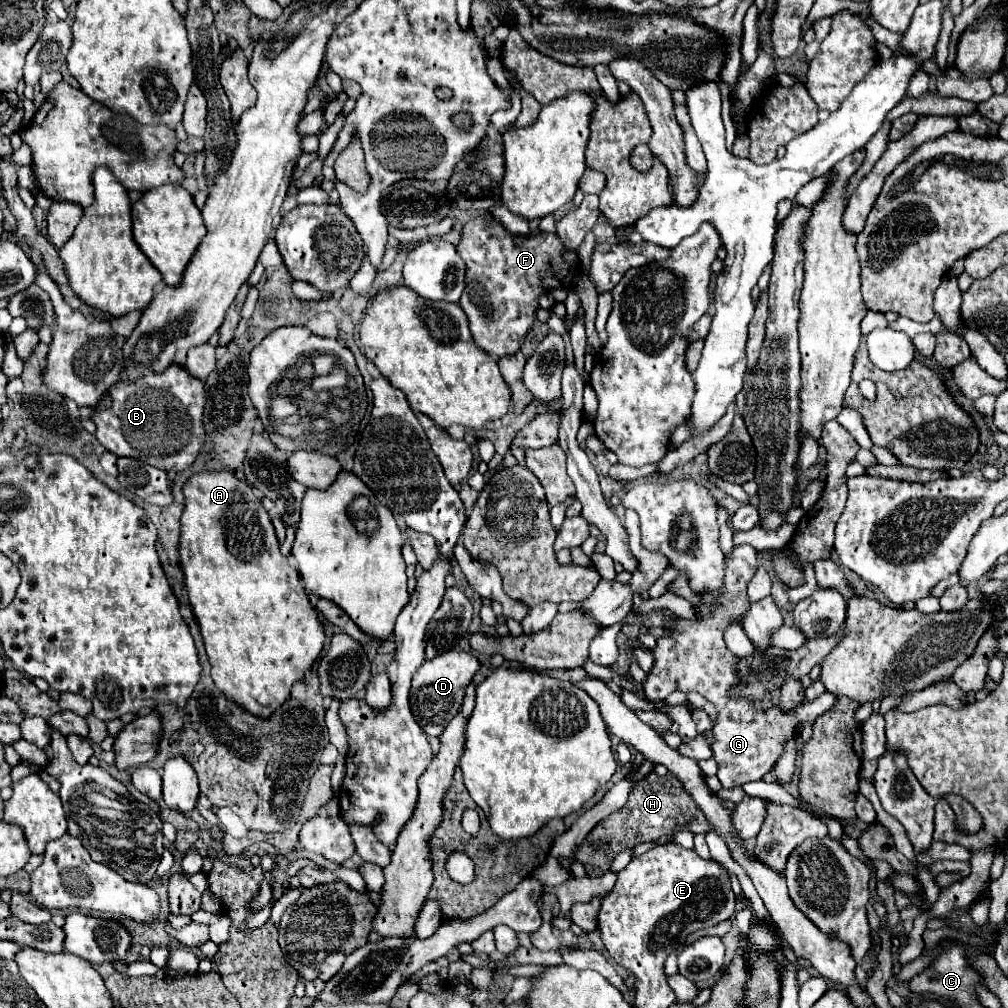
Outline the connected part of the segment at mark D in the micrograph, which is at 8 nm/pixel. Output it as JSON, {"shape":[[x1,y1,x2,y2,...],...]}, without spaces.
{"shape":[[450,650,434,660,426,660,418,672,412,678,412,688,410,688,410,706,416,722,422,726,422,730,428,736,440,736,448,722,454,718,454,714,460,712,462,700,464,700,464,690,472,682,472,678,480,670,480,660,468,652,460,650]]}

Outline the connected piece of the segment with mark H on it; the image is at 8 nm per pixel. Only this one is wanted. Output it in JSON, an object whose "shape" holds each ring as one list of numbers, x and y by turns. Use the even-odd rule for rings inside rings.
{"shape":[[648,774,630,792,630,798,622,810,610,814,588,832,588,836,578,846,572,860,582,862,586,868,586,874,590,878,596,878,608,872,610,862,614,860,616,854,630,850,642,842,658,840,660,836,672,836,674,832,680,832,680,830,690,830,692,834,706,834,710,826,702,810,698,810,696,802,690,798,690,794,682,788,682,784,672,774,666,774,666,776]]}

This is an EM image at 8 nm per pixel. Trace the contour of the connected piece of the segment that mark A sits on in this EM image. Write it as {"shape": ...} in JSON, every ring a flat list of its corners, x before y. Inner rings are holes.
{"shape":[[218,470,214,474,192,474,188,478,188,482,184,484,184,514,182,514,182,532,180,532,180,568,184,572,184,582,186,582,186,590,190,596,190,604,192,604,192,612,200,624,200,632,206,644,206,654,210,658,210,666,212,666,212,678,216,682,216,686,234,702,238,702,242,708,246,708,250,714,268,718,288,696,290,696,290,688,294,682,304,678,304,672,312,668,314,660,320,656,322,648,324,648,324,628,318,620,318,612,316,608,310,604,308,594,300,582,298,572,290,566,288,558,280,554,278,548,278,538,274,534,274,526,270,522,268,512,264,510,262,502,260,502,260,494,242,478,238,478,234,472,230,470]]}

